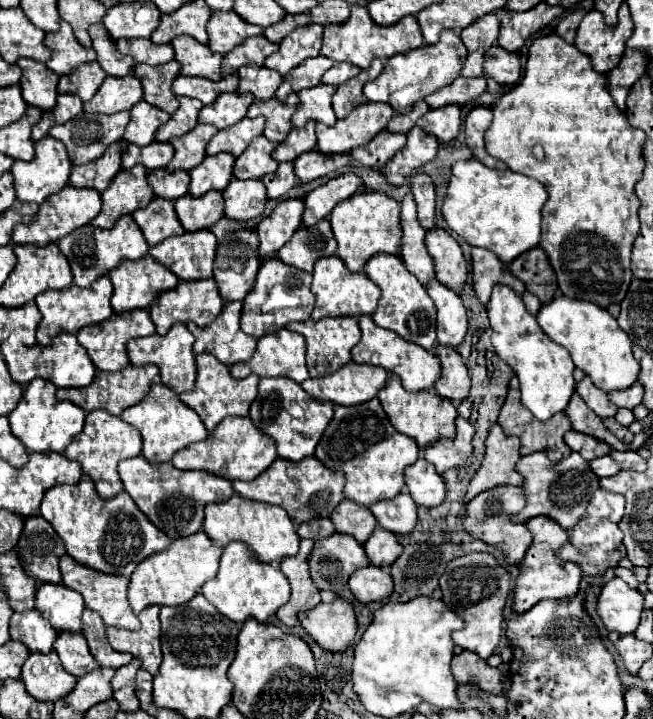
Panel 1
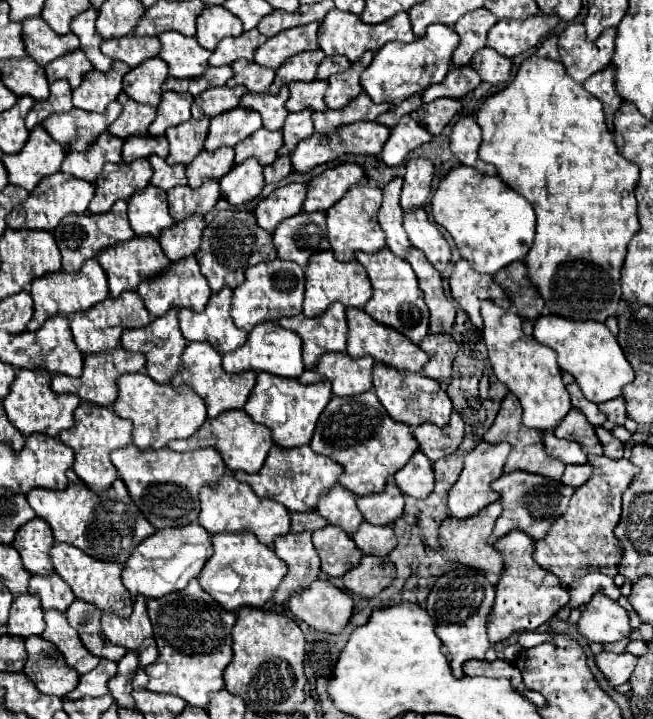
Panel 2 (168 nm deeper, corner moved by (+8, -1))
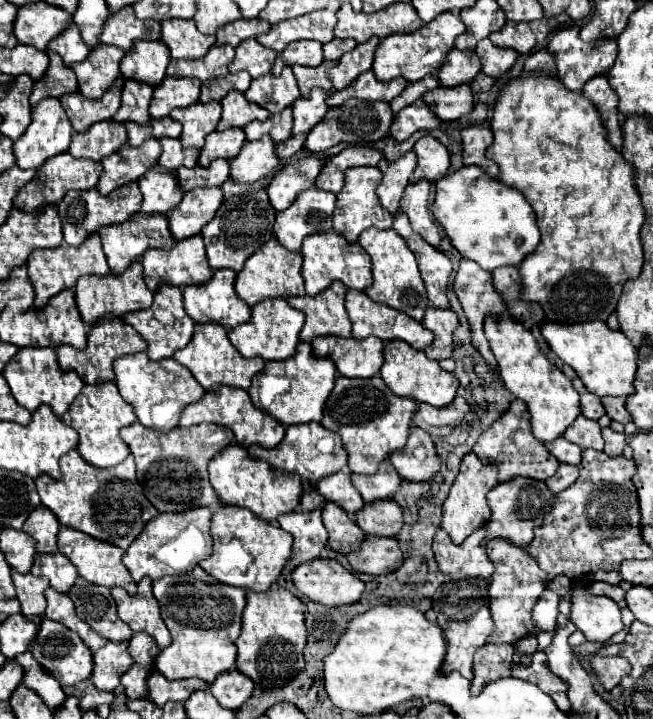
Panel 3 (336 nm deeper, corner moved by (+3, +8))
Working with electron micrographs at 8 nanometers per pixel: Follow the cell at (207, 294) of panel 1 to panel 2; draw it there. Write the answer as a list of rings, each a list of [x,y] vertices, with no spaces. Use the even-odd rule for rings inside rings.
[[[189,256],[187,260],[173,262],[161,276],[157,276],[157,280],[141,284],[141,288],[137,288],[137,294],[141,296],[141,300],[145,302],[145,308],[153,316],[163,316],[171,306],[189,308],[191,312],[203,312],[205,304],[211,298],[211,288],[207,284],[205,276],[201,276],[195,256]]]

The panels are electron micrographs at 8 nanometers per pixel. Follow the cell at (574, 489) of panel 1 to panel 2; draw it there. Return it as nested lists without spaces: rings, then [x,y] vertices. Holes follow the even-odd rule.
[[[523,470],[501,474],[491,486],[501,494],[503,504],[503,512],[497,518],[493,538],[501,538],[511,530],[521,528],[523,532],[533,536],[533,540],[541,540],[545,532],[549,532],[549,528],[553,526],[553,520],[557,520],[557,516],[561,516],[569,508],[569,500],[575,492],[575,488],[561,484],[559,480],[549,480],[545,476],[535,476]]]

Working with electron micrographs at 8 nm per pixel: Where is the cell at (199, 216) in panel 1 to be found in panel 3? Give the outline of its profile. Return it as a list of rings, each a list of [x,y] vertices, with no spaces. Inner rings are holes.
[[[218,159],[210,163],[210,167],[180,167],[178,179],[182,185],[182,191],[190,191],[194,187],[220,187],[230,177],[230,161]]]

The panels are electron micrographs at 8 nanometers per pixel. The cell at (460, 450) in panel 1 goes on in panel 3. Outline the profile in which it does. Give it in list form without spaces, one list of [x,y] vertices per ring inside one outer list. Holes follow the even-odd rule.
[[[460,395],[454,397],[450,407],[426,407],[426,403],[418,403],[418,411],[414,413],[412,423],[432,437],[446,437],[456,425],[462,423],[468,411],[470,407]]]

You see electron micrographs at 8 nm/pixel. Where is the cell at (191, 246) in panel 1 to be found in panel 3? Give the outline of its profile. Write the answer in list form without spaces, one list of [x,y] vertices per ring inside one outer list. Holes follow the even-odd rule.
[[[196,187],[190,193],[184,193],[184,199],[180,201],[174,211],[170,211],[168,223],[170,231],[176,241],[198,235],[206,223],[214,217],[216,209],[222,203],[222,189],[220,187]]]

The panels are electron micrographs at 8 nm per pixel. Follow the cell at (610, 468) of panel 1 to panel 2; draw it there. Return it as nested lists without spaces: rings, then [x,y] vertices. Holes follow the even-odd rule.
[[[589,462],[583,464],[583,466],[565,466],[561,482],[569,484],[573,488],[579,488],[579,486],[583,486],[589,480],[591,472],[593,472],[593,466]]]

